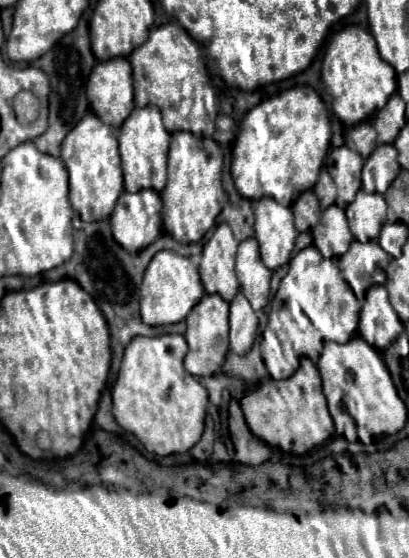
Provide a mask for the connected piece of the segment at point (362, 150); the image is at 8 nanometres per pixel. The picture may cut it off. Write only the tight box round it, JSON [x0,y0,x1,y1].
[347,122,377,158]

